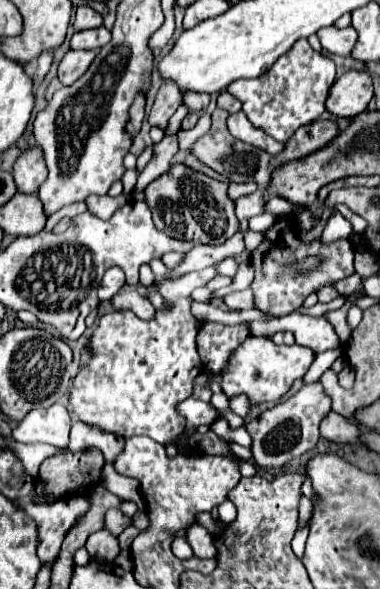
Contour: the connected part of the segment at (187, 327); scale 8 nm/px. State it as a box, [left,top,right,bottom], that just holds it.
[68,267,216,445]

